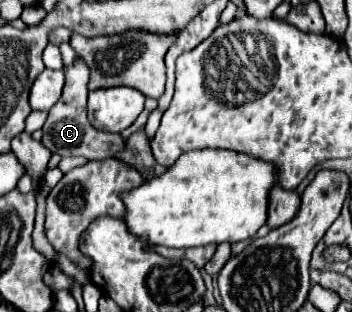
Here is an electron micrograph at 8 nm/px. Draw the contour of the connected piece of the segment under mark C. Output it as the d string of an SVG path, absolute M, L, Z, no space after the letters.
M76 58L72 66L64 68L66 84L64 84L64 94L56 106L48 112L48 120L44 124L44 138L42 142L60 156L84 156L88 160L106 160L116 156L124 148L124 140L120 134L110 134L96 130L90 126L86 118L86 98L88 98L88 78L90 78L90 68L82 58Z

